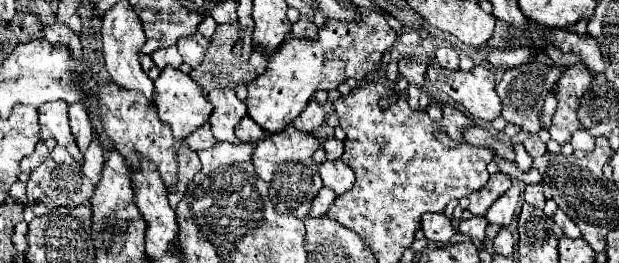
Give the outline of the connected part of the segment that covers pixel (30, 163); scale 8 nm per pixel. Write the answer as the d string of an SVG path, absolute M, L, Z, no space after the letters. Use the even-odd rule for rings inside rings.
M39 142L35 147L34 152L21 161L21 171L27 172L35 169L39 164L43 163L43 160L45 160L48 155L48 148L42 142Z

